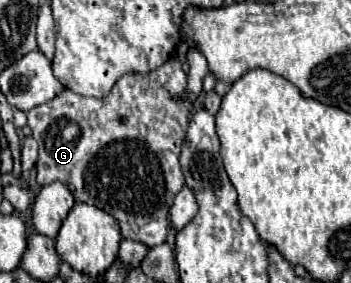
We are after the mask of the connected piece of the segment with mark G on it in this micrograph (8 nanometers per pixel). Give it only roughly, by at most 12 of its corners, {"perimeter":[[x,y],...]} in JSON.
{"perimeter":[[170,58],[28,110],[38,182],[166,242],[192,100]]}

